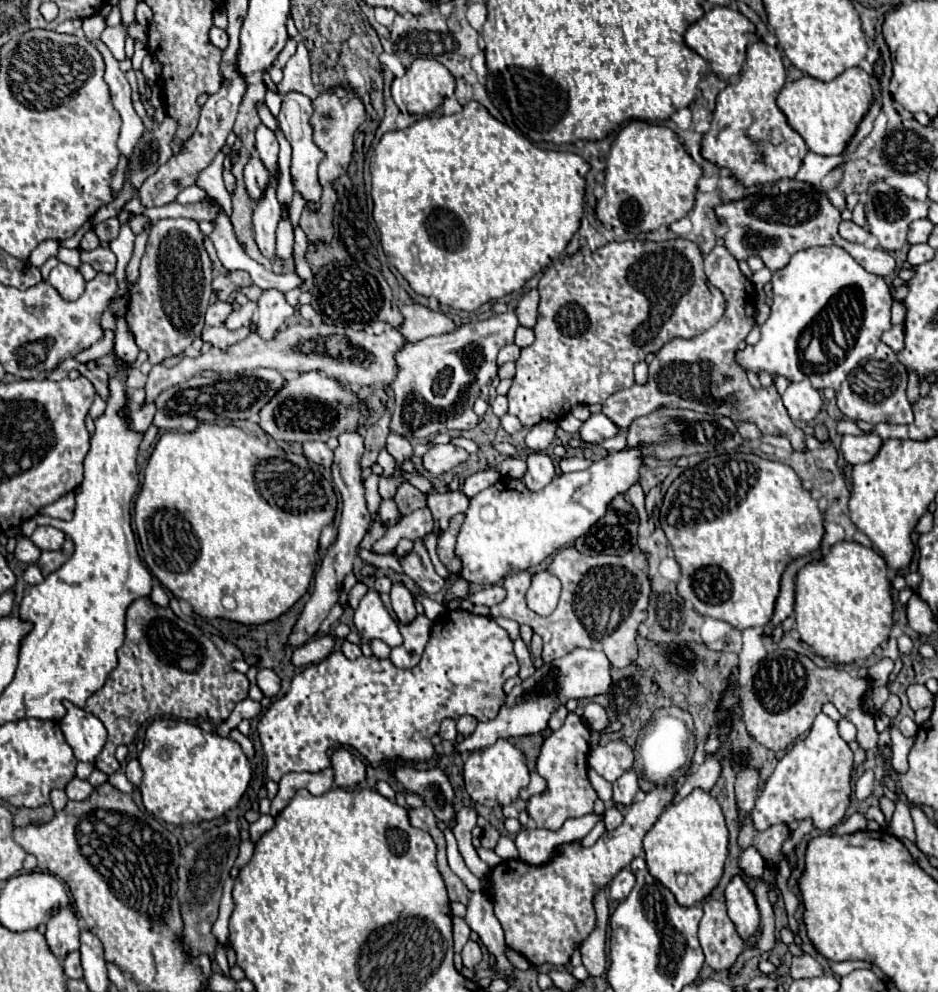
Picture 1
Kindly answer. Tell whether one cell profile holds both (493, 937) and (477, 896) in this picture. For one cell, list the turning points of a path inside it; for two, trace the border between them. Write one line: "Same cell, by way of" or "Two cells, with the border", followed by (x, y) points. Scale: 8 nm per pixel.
Same cell, by way of (479, 927)

